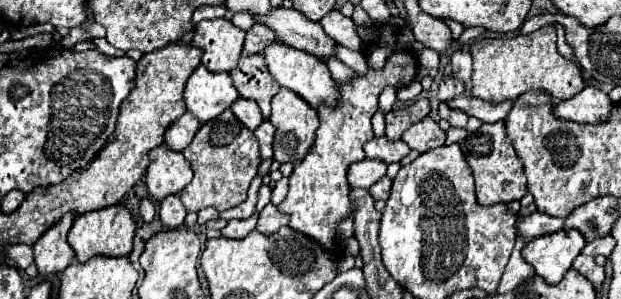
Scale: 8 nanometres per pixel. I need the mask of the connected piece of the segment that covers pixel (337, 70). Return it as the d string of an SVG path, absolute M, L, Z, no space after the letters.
M335 58L335 60L325 60L325 64L327 64L331 76L333 76L337 82L341 82L341 84L347 84L347 80L351 82L351 78L355 76L355 72L353 72L349 66L345 66L343 62L339 62L337 58Z

